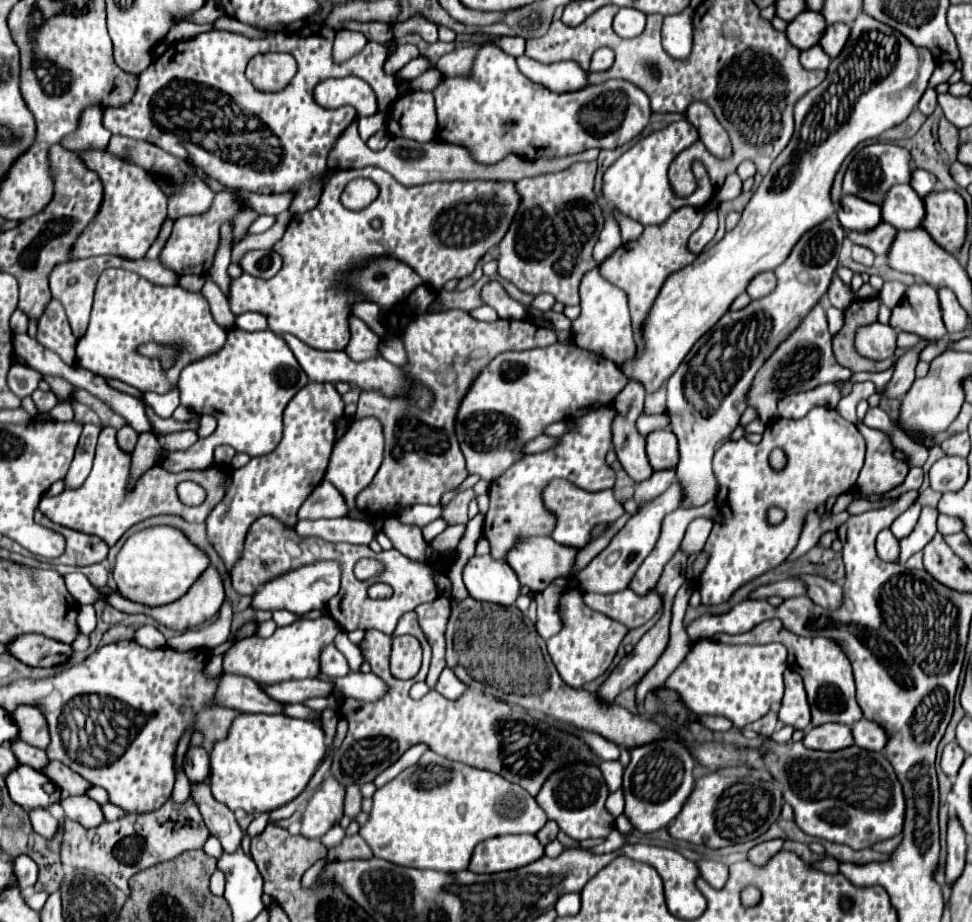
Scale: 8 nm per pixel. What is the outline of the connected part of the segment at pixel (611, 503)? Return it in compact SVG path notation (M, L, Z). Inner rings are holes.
M550 480L550 484L542 492L542 502L556 516L556 526L554 526L550 538L562 546L570 546L576 550L584 548L590 542L592 530L598 524L614 522L616 518L620 518L624 514L624 508L622 508L622 504L616 504L612 490L590 494L590 492L574 486L568 480Z

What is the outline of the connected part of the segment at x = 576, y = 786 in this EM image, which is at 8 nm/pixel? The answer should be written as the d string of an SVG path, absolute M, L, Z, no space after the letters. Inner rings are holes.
M576 764L552 774L536 796L536 802L550 820L558 822L560 830L580 842L586 838L606 838L614 830L614 818L604 808L608 794L610 792L598 766L590 768L588 764Z

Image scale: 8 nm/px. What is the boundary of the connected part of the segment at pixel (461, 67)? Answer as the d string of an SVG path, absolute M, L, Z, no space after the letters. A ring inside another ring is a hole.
M480 45L460 46L450 54L444 54L436 68L446 74L446 76L456 76L456 74L466 74L466 70L470 70L470 64L476 56L476 52L481 48Z

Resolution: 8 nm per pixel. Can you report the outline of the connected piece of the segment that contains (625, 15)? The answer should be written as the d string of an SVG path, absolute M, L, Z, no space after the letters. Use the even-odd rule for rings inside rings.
M620 8L620 12L614 18L614 32L620 38L636 38L644 32L646 16L642 12L636 12L634 8Z

